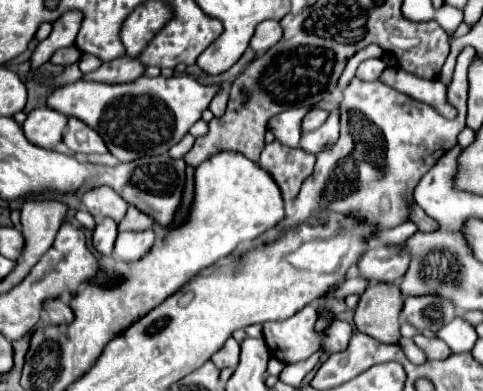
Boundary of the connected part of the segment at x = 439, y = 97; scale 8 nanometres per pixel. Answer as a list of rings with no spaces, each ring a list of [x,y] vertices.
[[[387,68],[381,76],[381,82],[385,82],[387,86],[391,86],[391,88],[395,88],[395,90],[399,90],[399,92],[415,98],[415,100],[431,104],[445,118],[453,118],[457,114],[455,108],[449,106],[449,102],[445,98],[447,86],[443,82],[421,80],[409,72],[403,72],[401,68]]]

